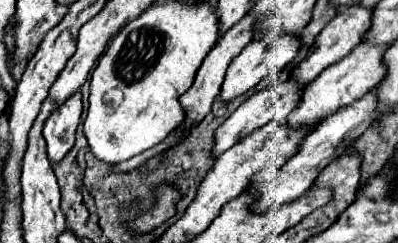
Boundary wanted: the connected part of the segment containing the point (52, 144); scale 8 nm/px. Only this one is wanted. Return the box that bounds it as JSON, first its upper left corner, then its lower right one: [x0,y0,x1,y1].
[43,91,81,161]

